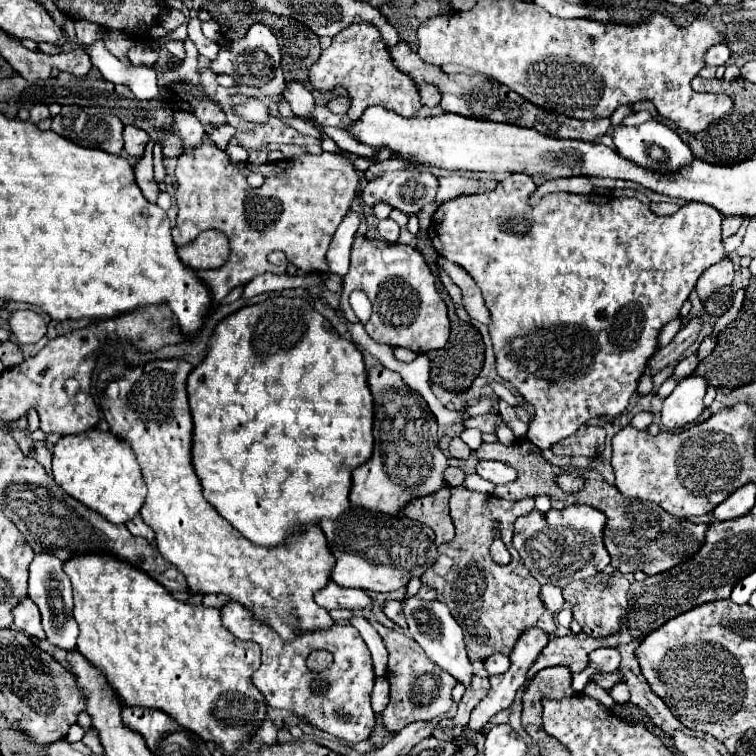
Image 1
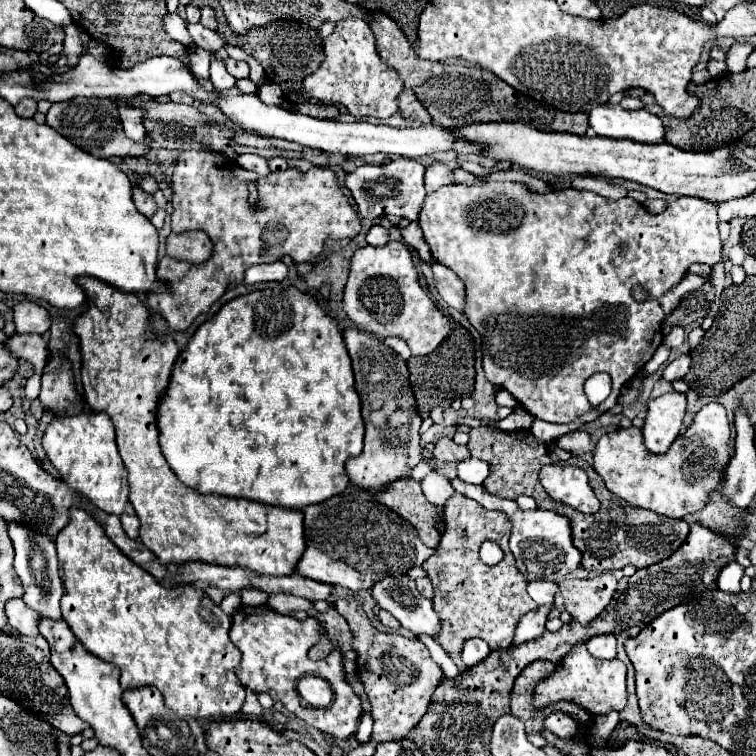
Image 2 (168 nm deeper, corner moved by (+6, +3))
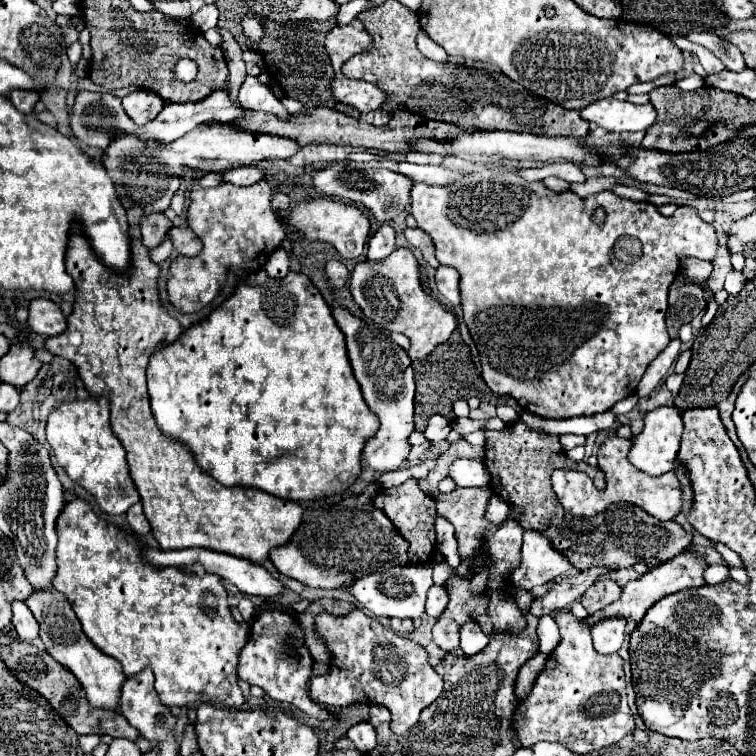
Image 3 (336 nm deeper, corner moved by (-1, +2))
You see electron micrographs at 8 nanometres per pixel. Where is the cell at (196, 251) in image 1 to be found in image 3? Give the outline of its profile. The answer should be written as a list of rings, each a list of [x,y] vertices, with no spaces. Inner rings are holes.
[[[177,224],[169,230],[169,238],[173,248],[181,254],[181,256],[197,256],[197,252],[201,250],[201,240],[193,234],[193,230],[187,224]]]

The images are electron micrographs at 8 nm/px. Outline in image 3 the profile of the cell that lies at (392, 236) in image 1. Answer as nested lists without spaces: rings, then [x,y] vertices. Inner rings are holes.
[[[385,224],[371,236],[369,246],[367,246],[367,258],[369,260],[383,260],[395,248],[397,248],[395,246],[395,230],[389,224]]]

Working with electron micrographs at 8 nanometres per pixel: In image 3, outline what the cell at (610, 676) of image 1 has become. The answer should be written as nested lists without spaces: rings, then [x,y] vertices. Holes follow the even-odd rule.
[[[559,610],[553,618],[561,640],[549,654],[527,698],[517,702],[511,718],[519,742],[523,748],[541,740],[559,742],[579,754],[615,746],[635,726],[625,696],[623,660],[619,654],[599,654],[591,644],[589,628],[569,610]]]

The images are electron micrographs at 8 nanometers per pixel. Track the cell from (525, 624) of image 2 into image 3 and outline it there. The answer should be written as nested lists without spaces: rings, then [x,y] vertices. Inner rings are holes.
[[[599,566],[599,568],[587,568],[587,570],[581,570],[573,576],[565,576],[561,580],[557,580],[545,596],[541,598],[535,598],[533,604],[531,604],[531,614],[533,616],[543,616],[543,614],[551,614],[551,612],[557,612],[561,608],[569,608],[569,604],[573,600],[577,600],[579,596],[583,596],[583,592],[601,576],[613,572],[615,568],[607,568],[607,566]]]

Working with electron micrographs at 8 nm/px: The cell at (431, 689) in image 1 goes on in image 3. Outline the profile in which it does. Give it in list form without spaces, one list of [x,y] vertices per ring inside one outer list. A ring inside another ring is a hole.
[[[353,610],[347,616],[317,614],[315,630],[331,652],[329,670],[321,676],[313,676],[309,682],[309,694],[317,704],[341,708],[369,702],[385,706],[391,712],[391,730],[403,734],[419,720],[421,710],[435,702],[443,690],[443,678],[429,664],[427,652],[413,640],[387,630],[363,610]]]

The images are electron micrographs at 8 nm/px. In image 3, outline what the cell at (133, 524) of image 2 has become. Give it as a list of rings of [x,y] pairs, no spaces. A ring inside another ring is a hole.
[[[137,502],[137,504],[127,512],[127,522],[129,522],[131,530],[133,530],[137,536],[145,536],[145,534],[151,530],[149,520],[147,520],[147,516],[145,516],[145,512],[143,512],[141,502]]]

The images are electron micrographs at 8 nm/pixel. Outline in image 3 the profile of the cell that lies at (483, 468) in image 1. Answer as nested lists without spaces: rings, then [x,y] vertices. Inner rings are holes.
[[[459,458],[449,466],[449,478],[455,480],[457,488],[487,486],[491,480],[491,476],[481,460],[467,460],[467,458]]]

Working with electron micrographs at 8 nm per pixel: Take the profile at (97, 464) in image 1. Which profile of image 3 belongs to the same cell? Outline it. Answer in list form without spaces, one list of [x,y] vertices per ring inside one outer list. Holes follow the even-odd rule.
[[[107,398],[69,400],[57,404],[47,420],[47,442],[51,444],[59,464],[65,468],[69,478],[93,494],[97,506],[105,514],[125,514],[135,502],[141,500],[129,476],[125,458],[127,452],[111,430]]]

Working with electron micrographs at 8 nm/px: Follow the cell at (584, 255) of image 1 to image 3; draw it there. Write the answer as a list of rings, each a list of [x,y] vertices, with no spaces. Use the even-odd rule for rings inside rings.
[[[481,170],[477,174],[469,174],[453,184],[435,186],[419,182],[411,190],[411,216],[417,220],[419,228],[425,230],[433,244],[435,256],[439,264],[451,266],[459,272],[459,292],[461,292],[461,308],[463,322],[469,328],[473,342],[477,344],[481,356],[481,376],[491,392],[513,396],[525,412],[531,412],[541,418],[573,418],[573,416],[591,416],[613,408],[619,400],[631,396],[637,390],[641,376],[647,366],[657,358],[661,350],[669,344],[669,334],[665,328],[665,312],[667,312],[667,292],[671,282],[677,276],[679,262],[685,256],[695,256],[701,260],[713,260],[717,252],[717,234],[711,224],[703,222],[697,216],[697,210],[691,206],[679,206],[673,216],[665,218],[659,214],[657,206],[651,202],[637,202],[629,198],[619,198],[613,192],[599,192],[587,198],[579,198],[569,192],[553,192],[543,182],[525,182],[519,174],[511,170]],[[597,208],[605,210],[605,222],[595,224],[593,212]]]

